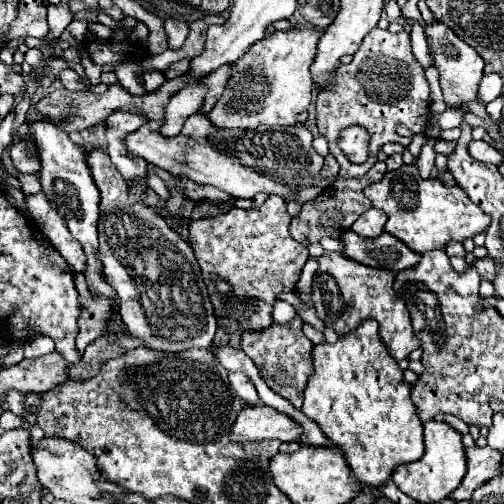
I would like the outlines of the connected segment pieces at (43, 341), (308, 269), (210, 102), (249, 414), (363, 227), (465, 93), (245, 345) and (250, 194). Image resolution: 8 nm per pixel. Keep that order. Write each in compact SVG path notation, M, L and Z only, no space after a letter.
M36 333L30 339L26 339L26 343L24 343L24 358L35 359L54 350L55 343L50 337Z
M310 257L302 269L302 275L296 283L296 295L300 297L302 305L306 307L314 307L314 301L312 301L312 277L316 273L316 267L318 267L318 259L316 257Z
M230 63L222 65L214 75L208 75L208 99L204 101L204 109L200 109L202 113L208 113L214 107L214 103L218 101L218 97L226 89L230 77L232 77L232 65Z
M266 405L244 407L230 429L230 439L236 443L264 439L296 441L296 435L300 435L300 427L296 427L288 415Z
M372 207L356 219L352 231L356 231L360 237L378 237L384 231L384 225L386 225L386 213Z
M442 23L428 25L426 37L428 37L428 45L434 53L436 67L440 71L440 85L444 91L446 105L448 107L462 107L466 113L468 111L466 105L470 101L478 101L478 83L480 83L480 77L484 75L482 57L468 43L464 43L460 37L456 37L448 27L444 27Z
M296 317L288 325L272 325L266 331L260 333L244 333L242 335L242 351L260 367L260 375L264 375L264 381L278 393L284 395L294 407L302 407L302 393L308 385L308 379L312 377L312 343L302 333L300 327L302 319Z
M200 113L192 115L174 139L164 139L158 133L158 127L160 121L148 121L134 133L128 133L124 137L128 151L172 175L184 175L196 183L214 185L232 197L254 199L258 193L266 193L278 195L286 201L294 199L308 203L330 185L328 179L318 179L318 183L314 183L322 173L324 157L312 147L310 129L300 123L290 127L216 131Z

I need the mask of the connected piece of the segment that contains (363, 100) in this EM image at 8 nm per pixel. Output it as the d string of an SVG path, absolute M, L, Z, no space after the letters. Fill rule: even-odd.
M374 27L362 41L360 49L354 53L352 63L336 67L330 83L320 87L316 101L316 125L322 135L326 135L330 153L340 163L340 177L360 177L374 163L380 145L388 141L402 143L408 147L410 137L396 133L396 125L408 127L412 133L422 133L430 117L430 87L424 77L422 65L414 59L410 51L410 35L406 31L390 33L388 29ZM352 125L360 125L370 135L368 159L360 165L348 161L344 151L338 147L340 131Z

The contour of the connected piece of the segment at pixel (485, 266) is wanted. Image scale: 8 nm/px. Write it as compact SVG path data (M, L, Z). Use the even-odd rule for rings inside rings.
M492 257L476 259L472 267L476 267L476 271L480 273L480 277L482 277L484 281L494 281L494 279L496 279L496 263L494 263Z

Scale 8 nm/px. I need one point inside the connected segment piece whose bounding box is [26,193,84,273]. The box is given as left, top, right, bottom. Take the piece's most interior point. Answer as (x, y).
(48, 221)

